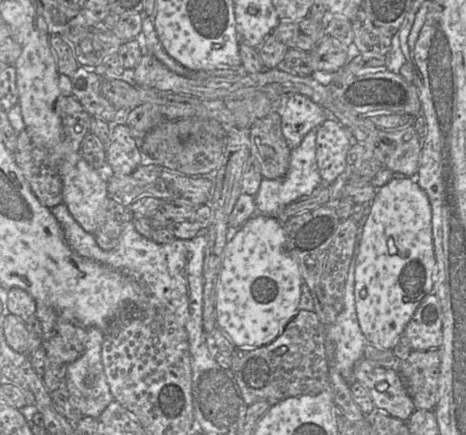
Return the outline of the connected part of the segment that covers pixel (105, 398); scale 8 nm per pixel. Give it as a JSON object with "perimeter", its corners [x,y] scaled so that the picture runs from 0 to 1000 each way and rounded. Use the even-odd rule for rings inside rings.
{"perimeter":[[[204,749],[189,752],[182,805],[144,851],[144,894],[152,929],[178,956],[206,963],[245,920],[217,825],[223,770]]]}

